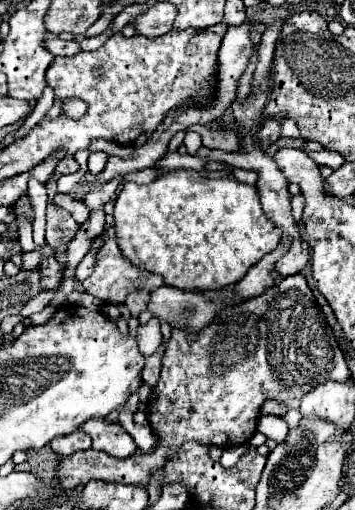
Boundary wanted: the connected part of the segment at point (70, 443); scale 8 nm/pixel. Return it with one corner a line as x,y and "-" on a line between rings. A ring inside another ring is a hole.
78,429
76,433
70,433
68,437
56,437
50,445
52,445
54,453
58,453
60,457
66,457
66,455
76,453
80,449
90,449
92,441
82,429

